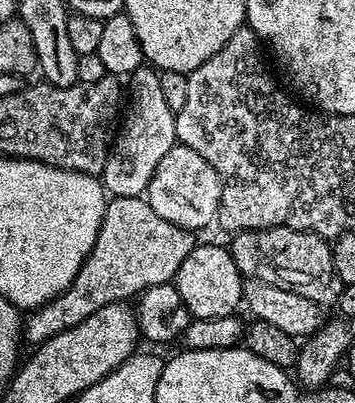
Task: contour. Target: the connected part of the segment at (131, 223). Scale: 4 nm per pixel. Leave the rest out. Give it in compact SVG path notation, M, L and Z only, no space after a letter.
M146 197L111 198L97 232L97 240L85 264L81 264L73 284L69 284L67 291L58 294L51 302L26 315L21 326L22 337L26 341L28 338L32 347L37 347L57 336L57 332L65 332L81 324L81 320L93 316L93 312L105 308L105 304L127 302L144 290L172 281L181 264L185 264L185 256L193 252L196 244L197 238L192 231L169 224L169 220L161 220Z

